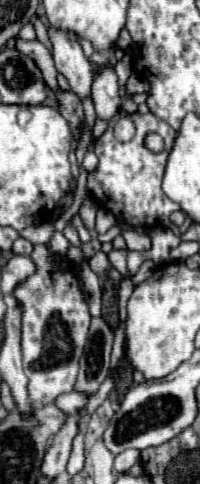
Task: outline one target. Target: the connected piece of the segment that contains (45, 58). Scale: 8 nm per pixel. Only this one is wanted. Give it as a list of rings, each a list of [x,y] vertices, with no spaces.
[[[17,38],[17,50],[25,56],[29,56],[41,70],[43,78],[45,78],[45,84],[51,88],[51,90],[57,90],[57,70],[53,66],[53,56],[49,54],[49,50],[39,42],[39,40],[21,40]]]

